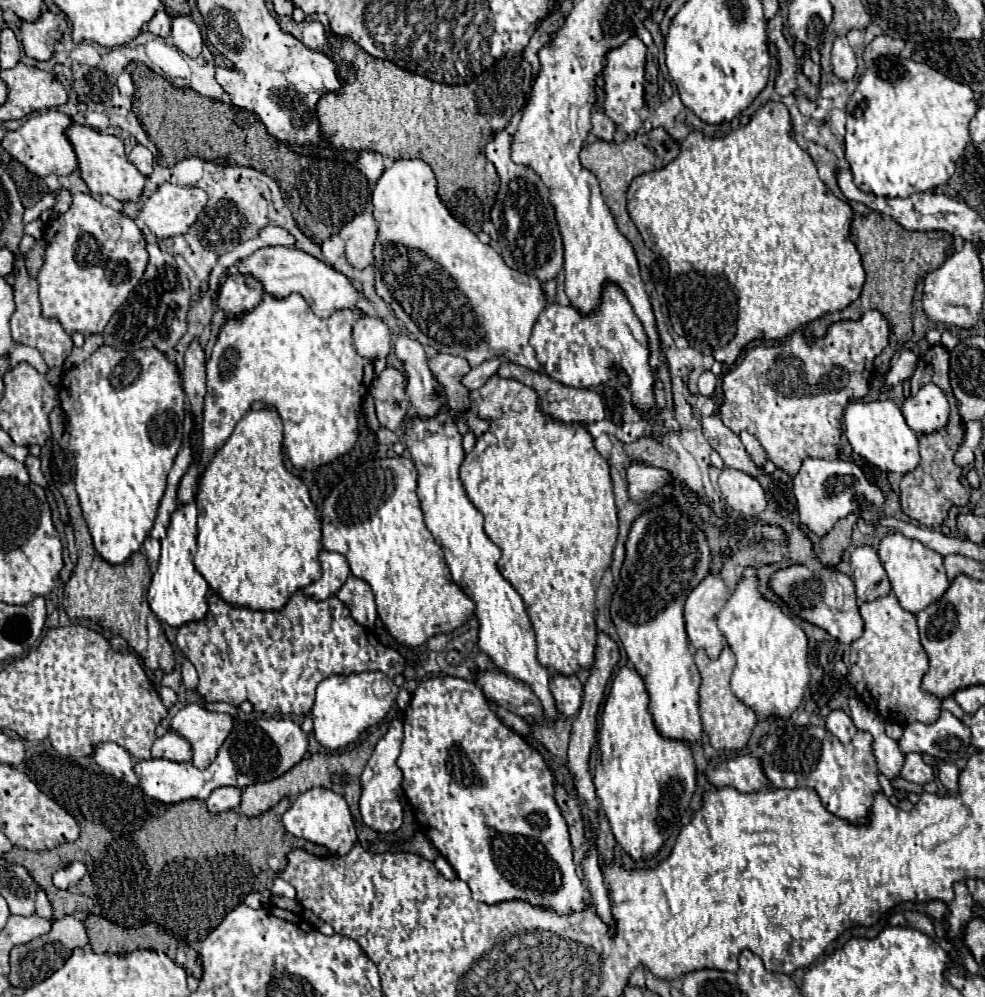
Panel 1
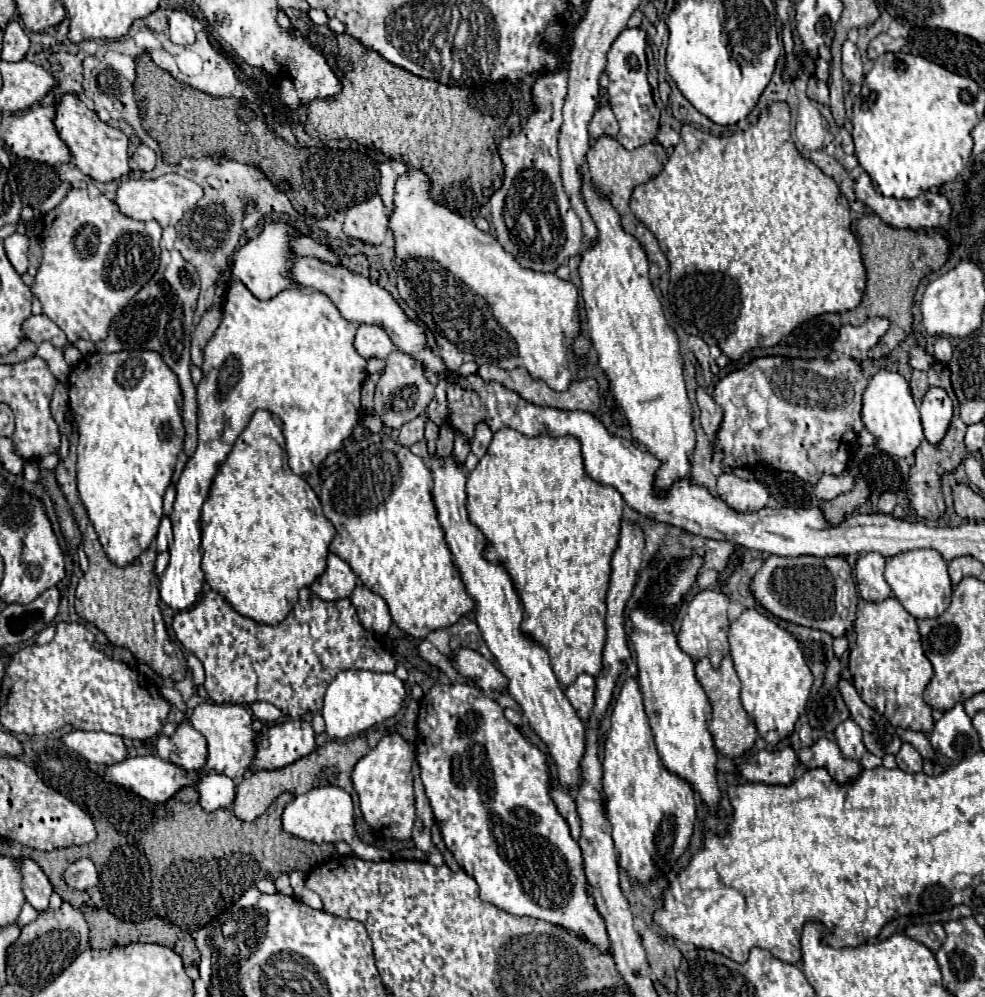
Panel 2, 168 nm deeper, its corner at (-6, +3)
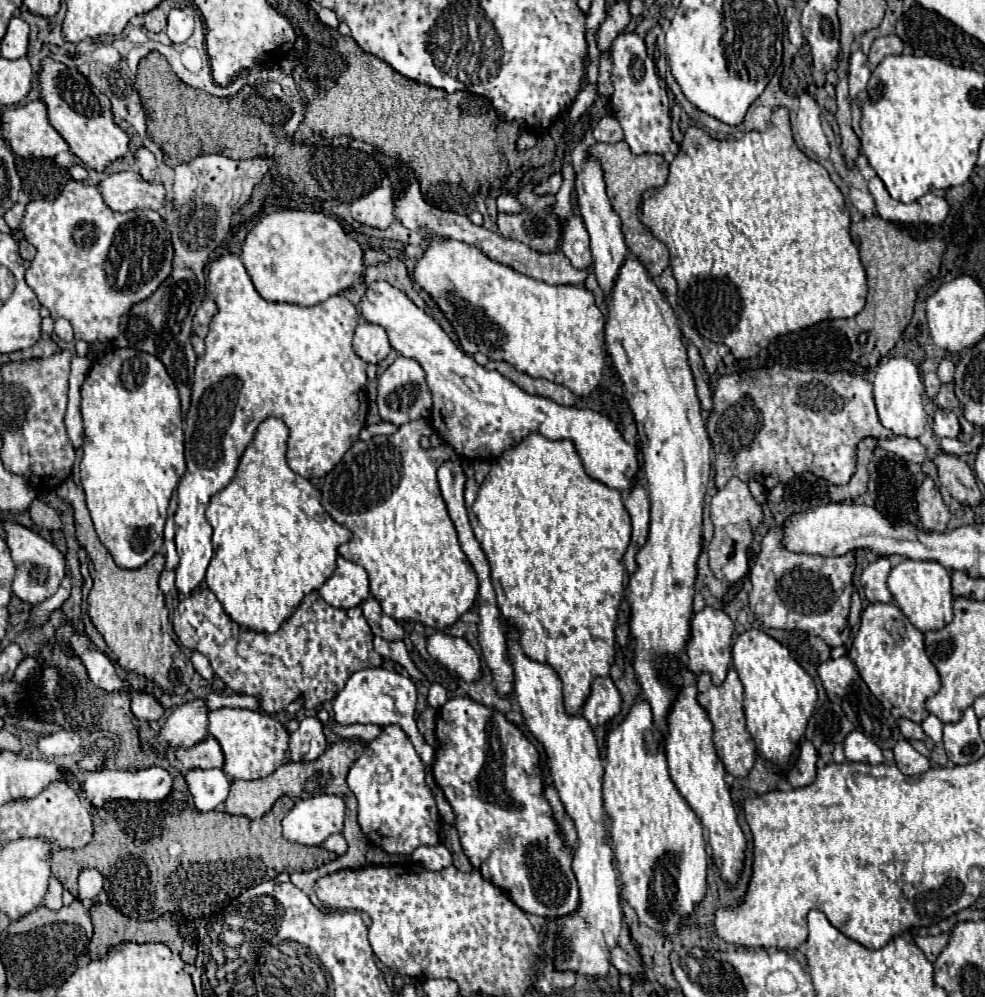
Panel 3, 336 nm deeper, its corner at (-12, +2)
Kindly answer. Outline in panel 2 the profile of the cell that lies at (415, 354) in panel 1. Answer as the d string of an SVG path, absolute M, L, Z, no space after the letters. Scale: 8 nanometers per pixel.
M428 420L428 424L426 424L426 442L428 442L430 458L434 458L434 454L436 454L436 440L438 440L438 426Z

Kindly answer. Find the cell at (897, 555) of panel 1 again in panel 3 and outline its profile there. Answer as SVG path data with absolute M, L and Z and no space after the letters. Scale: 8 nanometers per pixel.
M904 559L900 565L896 565L890 571L888 577L888 589L892 597L896 599L898 607L904 611L904 615L912 621L914 627L920 631L930 631L930 629L942 629L952 621L952 581L950 581L950 571L938 561L914 561L914 559Z

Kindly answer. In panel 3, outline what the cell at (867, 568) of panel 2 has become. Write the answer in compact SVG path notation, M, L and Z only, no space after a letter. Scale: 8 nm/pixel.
M886 557L872 561L860 575L860 585L870 603L892 603L892 593L888 591L886 579L890 573L890 563Z

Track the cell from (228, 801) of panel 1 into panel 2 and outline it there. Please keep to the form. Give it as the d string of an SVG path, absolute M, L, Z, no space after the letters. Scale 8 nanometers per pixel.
M200 770L200 780L196 784L196 790L200 794L198 804L206 812L214 812L218 808L230 808L236 796L234 780L218 772L206 772L202 776L202 770Z

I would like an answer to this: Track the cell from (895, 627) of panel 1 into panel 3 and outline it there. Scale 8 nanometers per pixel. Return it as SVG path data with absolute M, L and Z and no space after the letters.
M874 603L862 611L860 629L848 657L854 661L872 695L890 709L894 719L906 717L914 723L922 723L928 717L924 703L940 689L940 677L926 655L922 631L908 621L896 603Z

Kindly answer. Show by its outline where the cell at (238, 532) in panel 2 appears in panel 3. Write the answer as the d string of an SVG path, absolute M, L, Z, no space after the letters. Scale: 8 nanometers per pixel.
M266 417L246 447L234 479L210 499L206 509L206 517L214 529L214 557L206 571L206 583L232 621L262 633L278 631L294 609L298 609L304 595L320 589L324 581L332 577L338 557L336 549L352 537L348 529L338 525L324 511L320 491L288 467L286 441L288 427L278 417Z

